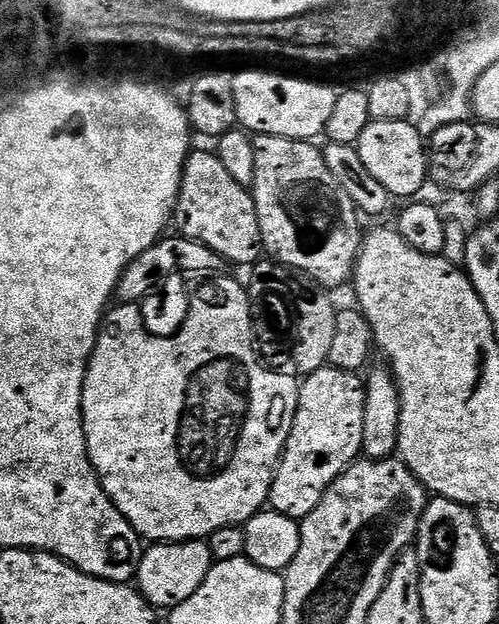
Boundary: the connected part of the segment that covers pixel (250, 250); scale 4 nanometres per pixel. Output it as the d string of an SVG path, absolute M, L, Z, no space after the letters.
M214 151L192 152L183 168L179 201L175 205L173 225L190 241L209 247L224 262L254 266L264 256L261 223L257 223L254 196L246 185L229 175L225 163Z

